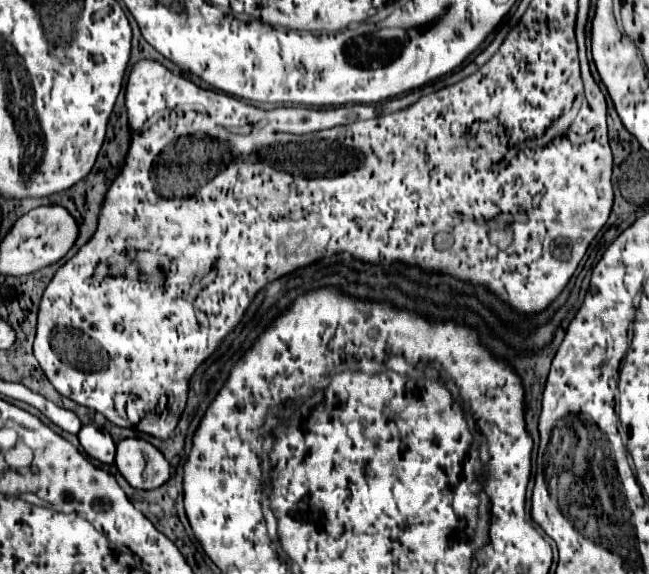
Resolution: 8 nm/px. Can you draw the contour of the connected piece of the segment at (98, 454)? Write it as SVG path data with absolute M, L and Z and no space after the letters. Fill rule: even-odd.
M86 425L80 429L78 433L78 439L84 447L84 451L98 459L100 463L106 463L106 465L112 465L114 463L114 455L116 455L116 443L112 439L110 433L94 427L94 425Z

